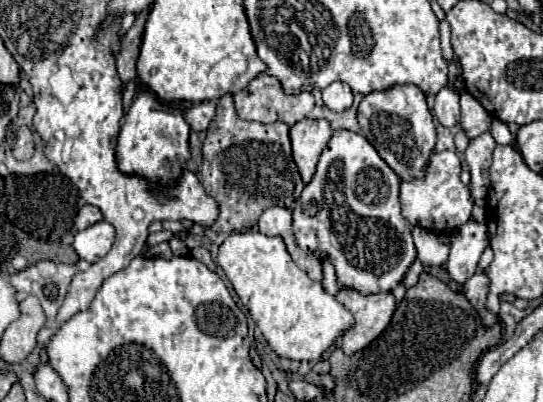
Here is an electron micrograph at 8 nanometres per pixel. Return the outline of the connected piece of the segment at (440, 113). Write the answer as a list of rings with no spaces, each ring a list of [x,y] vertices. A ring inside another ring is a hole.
[[[442,88],[436,94],[432,114],[438,118],[442,126],[454,126],[460,122],[460,104],[458,104],[458,92],[450,88]]]

